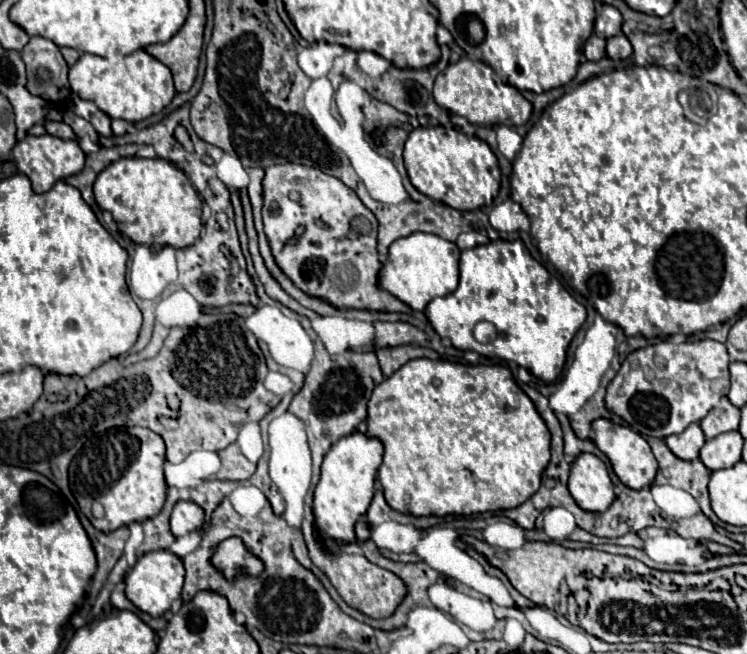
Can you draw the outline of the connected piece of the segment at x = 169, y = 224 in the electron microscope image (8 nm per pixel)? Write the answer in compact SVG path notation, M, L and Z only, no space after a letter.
M136 156L120 158L118 162L112 162L106 170L100 172L94 184L94 196L96 196L98 206L102 210L108 210L114 216L118 230L130 236L130 240L136 244L150 244L156 238L156 244L184 248L184 246L192 246L194 240L200 236L202 200L198 192L192 188L192 184L188 182L188 178L184 176L184 172L180 172L180 168L176 168L176 164L168 160L162 160L162 158L148 160L148 158L136 158Z

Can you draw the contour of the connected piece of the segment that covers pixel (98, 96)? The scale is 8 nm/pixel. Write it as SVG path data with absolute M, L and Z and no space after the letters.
M138 50L116 60L106 60L94 54L82 54L80 60L70 68L68 78L70 88L76 96L94 102L110 118L120 118L128 122L140 122L160 112L172 102L176 94L168 66L148 56L144 50Z

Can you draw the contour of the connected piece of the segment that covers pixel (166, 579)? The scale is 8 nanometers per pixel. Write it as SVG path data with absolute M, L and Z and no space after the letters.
M154 550L140 556L136 566L130 568L130 572L126 574L126 596L138 610L156 618L162 616L166 610L170 610L172 602L180 598L182 582L184 582L182 560L170 550Z

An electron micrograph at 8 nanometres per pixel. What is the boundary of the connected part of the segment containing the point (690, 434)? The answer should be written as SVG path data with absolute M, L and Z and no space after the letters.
M690 424L682 434L674 434L666 438L668 448L682 460L696 460L704 442L706 438L698 424Z

